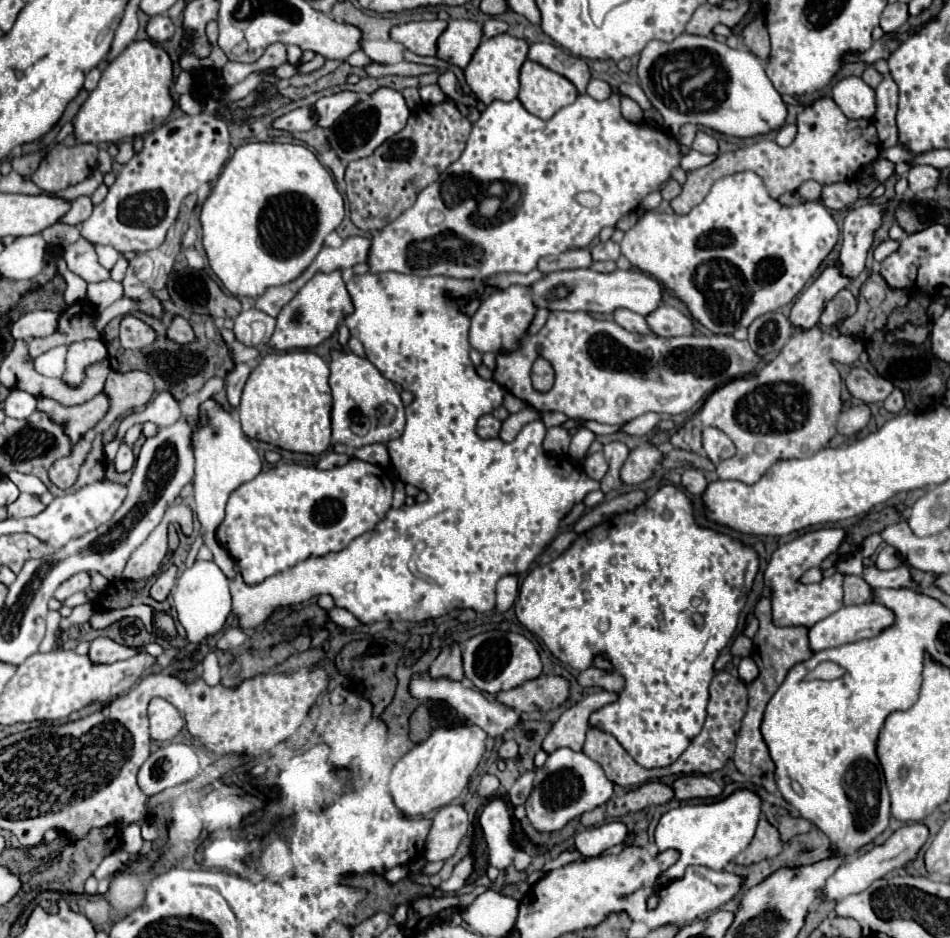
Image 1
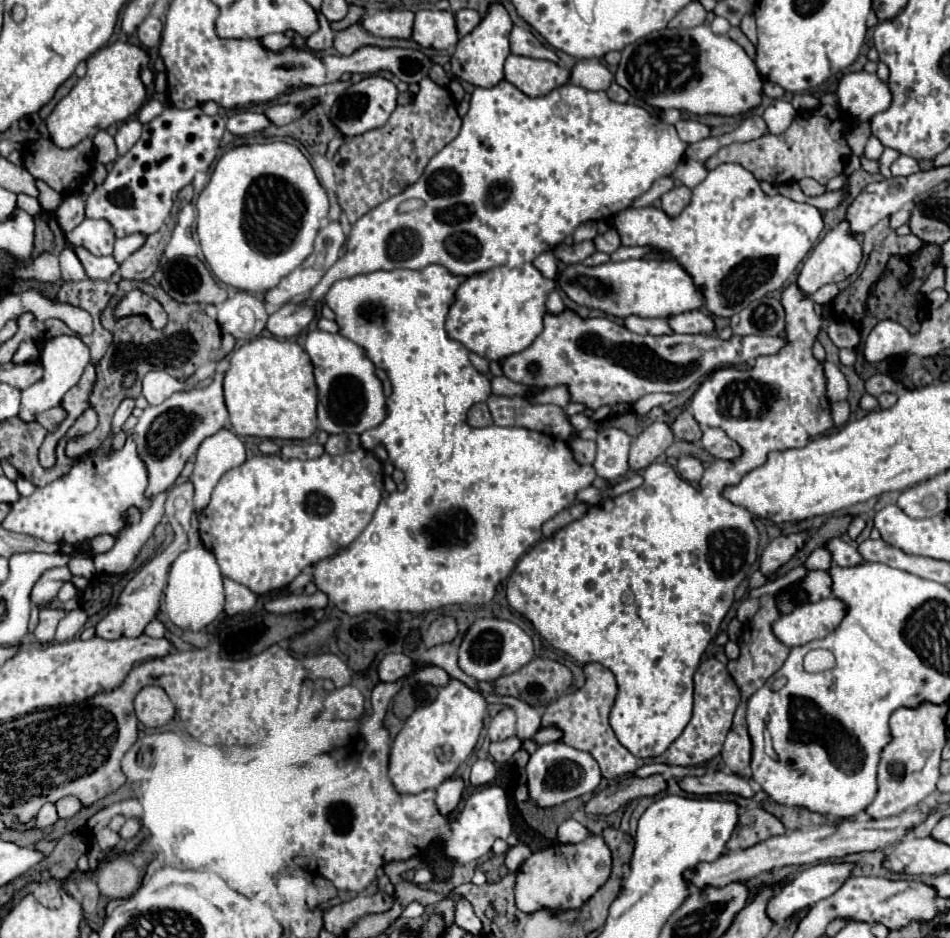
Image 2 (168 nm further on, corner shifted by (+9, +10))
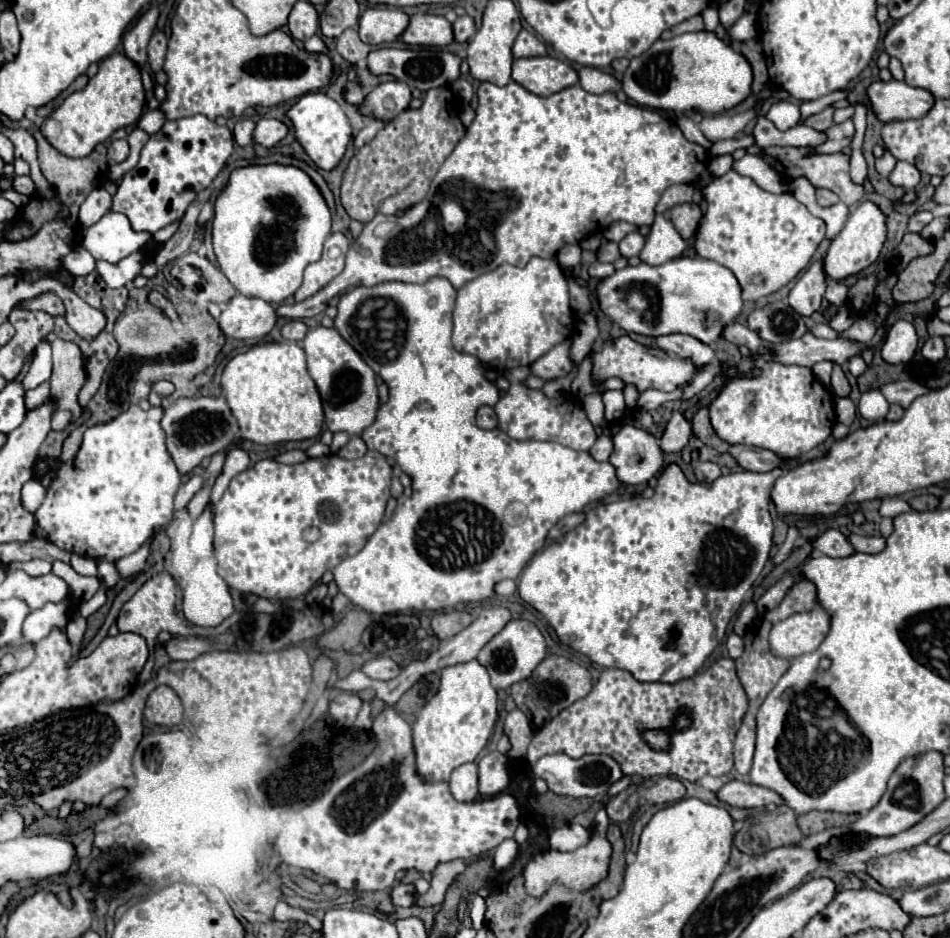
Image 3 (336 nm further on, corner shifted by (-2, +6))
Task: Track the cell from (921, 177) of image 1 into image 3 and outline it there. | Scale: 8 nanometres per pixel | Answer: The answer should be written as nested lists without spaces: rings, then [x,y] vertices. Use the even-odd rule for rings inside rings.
[[[898,161],[894,171],[890,173],[888,181],[892,185],[896,185],[896,187],[912,189],[912,187],[916,187],[920,183],[920,171],[912,163],[908,163],[908,161]]]

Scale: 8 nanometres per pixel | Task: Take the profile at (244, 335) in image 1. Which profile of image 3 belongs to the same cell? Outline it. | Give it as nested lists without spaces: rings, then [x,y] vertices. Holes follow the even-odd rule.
[[[238,293],[226,305],[222,305],[218,323],[222,333],[228,337],[256,341],[270,333],[276,323],[276,313],[270,303]]]

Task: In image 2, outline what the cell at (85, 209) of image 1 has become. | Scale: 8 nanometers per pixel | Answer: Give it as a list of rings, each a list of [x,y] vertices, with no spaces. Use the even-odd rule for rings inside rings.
[[[19,195],[19,199],[17,199],[17,207],[23,209],[23,211],[27,211],[29,215],[39,215],[39,213],[41,213],[41,205],[39,205],[39,201],[33,199],[33,197],[29,197],[29,195]]]

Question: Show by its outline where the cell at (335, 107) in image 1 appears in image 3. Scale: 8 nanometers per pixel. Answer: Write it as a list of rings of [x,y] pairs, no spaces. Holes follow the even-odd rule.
[[[260,119],[256,123],[256,129],[252,133],[252,141],[262,147],[274,147],[284,135],[288,133],[288,127],[278,119]]]

